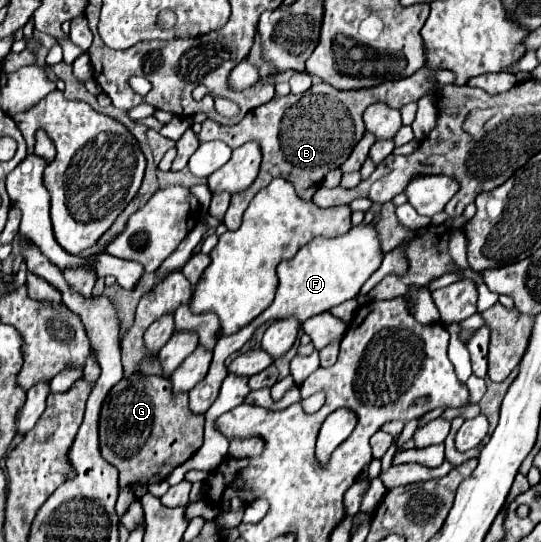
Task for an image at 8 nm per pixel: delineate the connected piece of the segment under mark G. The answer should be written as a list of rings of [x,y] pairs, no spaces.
[[[133,373],[133,377],[123,377],[119,385],[113,385],[109,397],[105,397],[105,405],[101,407],[99,415],[99,447],[101,455],[107,463],[115,465],[119,471],[119,487],[131,487],[135,483],[153,485],[167,479],[167,475],[177,467],[183,465],[203,443],[203,425],[205,417],[195,415],[189,409],[187,393],[173,395],[171,381],[165,377]]]

